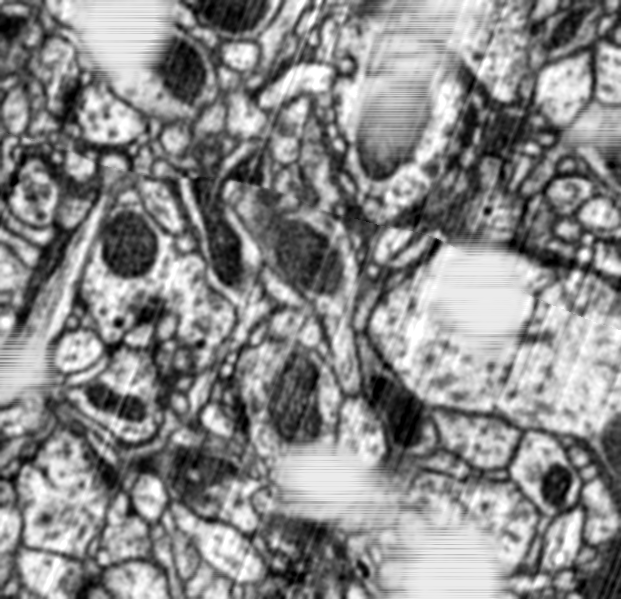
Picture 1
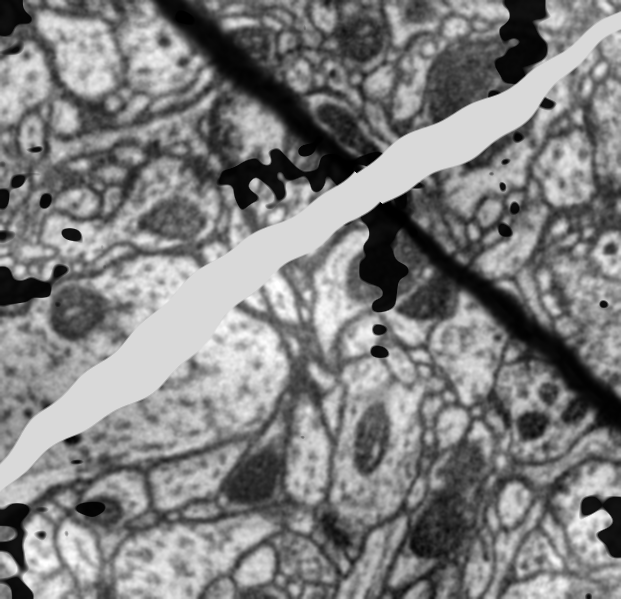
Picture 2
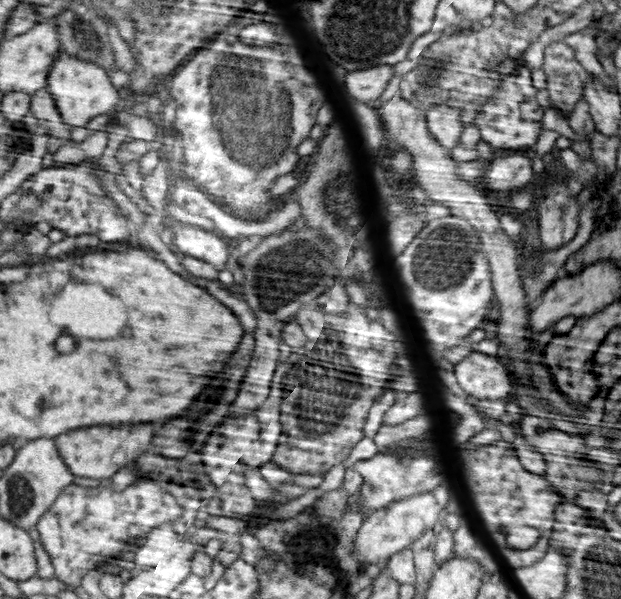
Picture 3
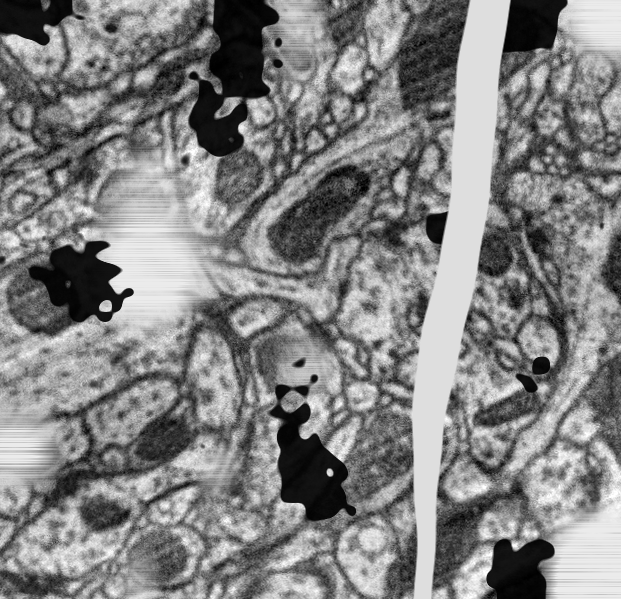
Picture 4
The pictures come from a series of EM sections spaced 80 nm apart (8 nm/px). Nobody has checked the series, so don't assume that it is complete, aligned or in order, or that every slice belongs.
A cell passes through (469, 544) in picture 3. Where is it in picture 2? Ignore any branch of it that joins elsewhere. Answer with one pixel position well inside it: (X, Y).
(534, 554)

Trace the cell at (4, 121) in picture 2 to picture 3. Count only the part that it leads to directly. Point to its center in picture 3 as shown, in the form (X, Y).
(25, 61)

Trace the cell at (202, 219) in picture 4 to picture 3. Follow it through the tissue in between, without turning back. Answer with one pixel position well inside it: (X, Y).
(245, 110)

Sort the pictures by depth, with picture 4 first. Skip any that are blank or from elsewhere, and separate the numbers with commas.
4, 2, 1, 3

